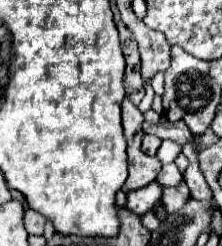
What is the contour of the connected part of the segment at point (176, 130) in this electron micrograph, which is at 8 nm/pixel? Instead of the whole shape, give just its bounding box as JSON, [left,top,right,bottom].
[142,120,194,146]

